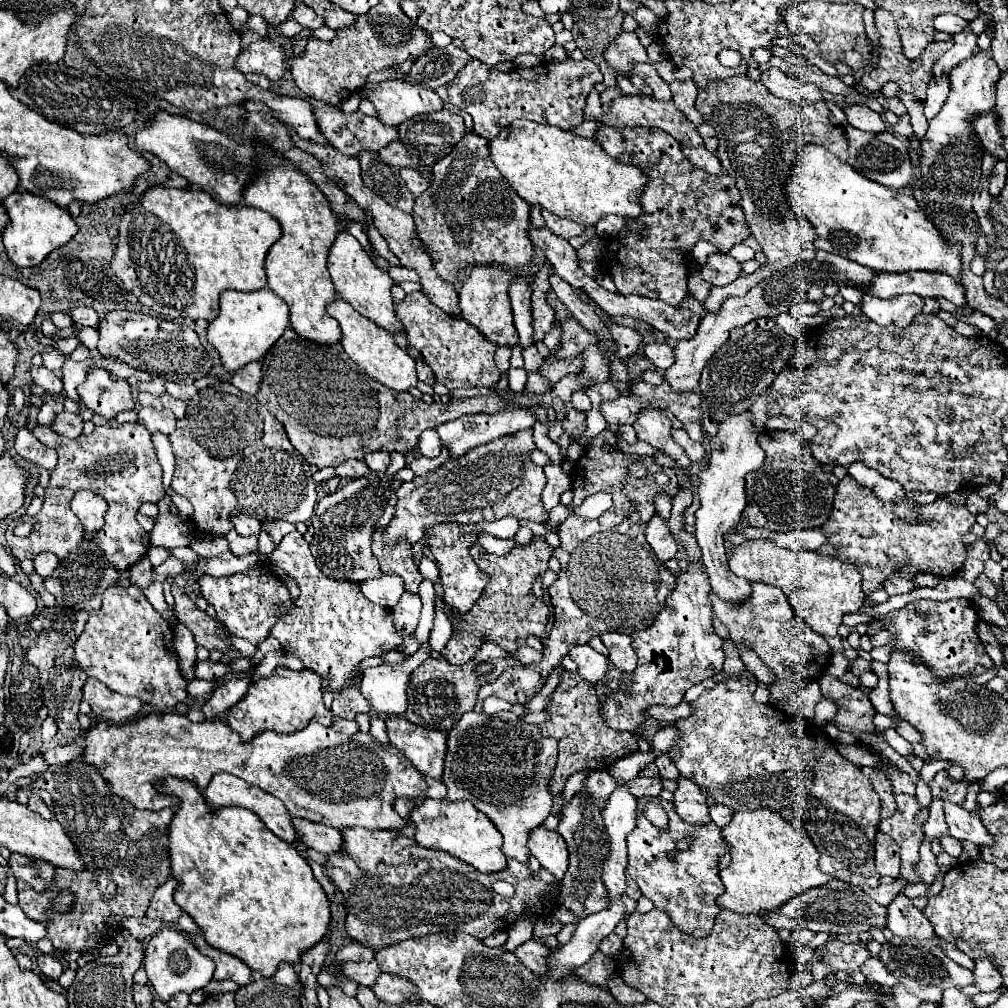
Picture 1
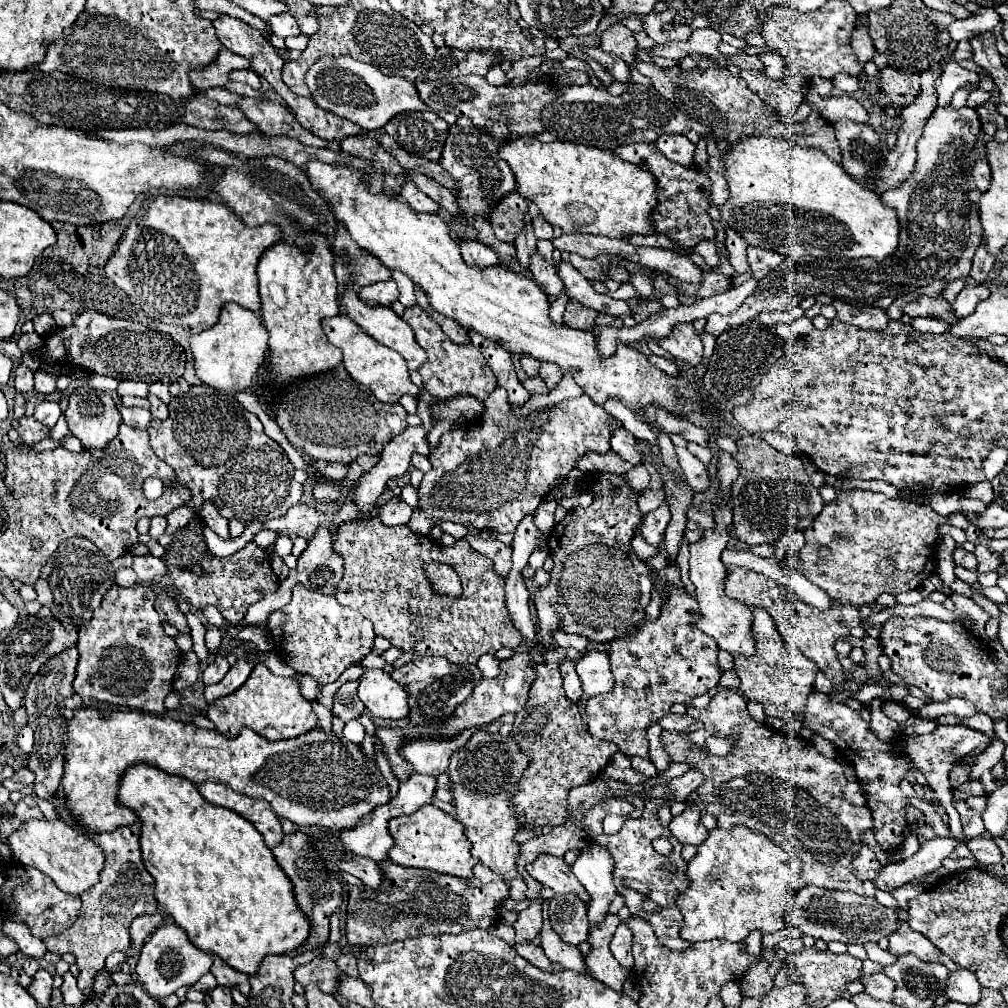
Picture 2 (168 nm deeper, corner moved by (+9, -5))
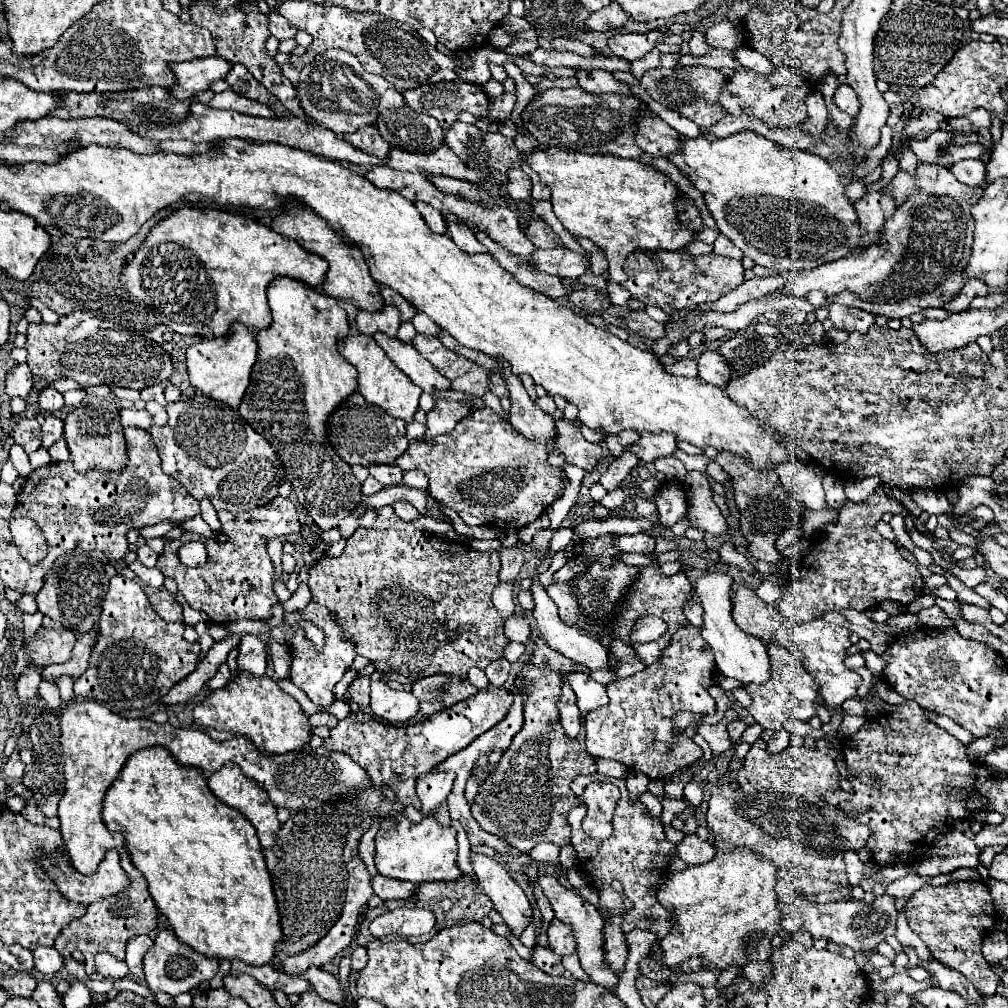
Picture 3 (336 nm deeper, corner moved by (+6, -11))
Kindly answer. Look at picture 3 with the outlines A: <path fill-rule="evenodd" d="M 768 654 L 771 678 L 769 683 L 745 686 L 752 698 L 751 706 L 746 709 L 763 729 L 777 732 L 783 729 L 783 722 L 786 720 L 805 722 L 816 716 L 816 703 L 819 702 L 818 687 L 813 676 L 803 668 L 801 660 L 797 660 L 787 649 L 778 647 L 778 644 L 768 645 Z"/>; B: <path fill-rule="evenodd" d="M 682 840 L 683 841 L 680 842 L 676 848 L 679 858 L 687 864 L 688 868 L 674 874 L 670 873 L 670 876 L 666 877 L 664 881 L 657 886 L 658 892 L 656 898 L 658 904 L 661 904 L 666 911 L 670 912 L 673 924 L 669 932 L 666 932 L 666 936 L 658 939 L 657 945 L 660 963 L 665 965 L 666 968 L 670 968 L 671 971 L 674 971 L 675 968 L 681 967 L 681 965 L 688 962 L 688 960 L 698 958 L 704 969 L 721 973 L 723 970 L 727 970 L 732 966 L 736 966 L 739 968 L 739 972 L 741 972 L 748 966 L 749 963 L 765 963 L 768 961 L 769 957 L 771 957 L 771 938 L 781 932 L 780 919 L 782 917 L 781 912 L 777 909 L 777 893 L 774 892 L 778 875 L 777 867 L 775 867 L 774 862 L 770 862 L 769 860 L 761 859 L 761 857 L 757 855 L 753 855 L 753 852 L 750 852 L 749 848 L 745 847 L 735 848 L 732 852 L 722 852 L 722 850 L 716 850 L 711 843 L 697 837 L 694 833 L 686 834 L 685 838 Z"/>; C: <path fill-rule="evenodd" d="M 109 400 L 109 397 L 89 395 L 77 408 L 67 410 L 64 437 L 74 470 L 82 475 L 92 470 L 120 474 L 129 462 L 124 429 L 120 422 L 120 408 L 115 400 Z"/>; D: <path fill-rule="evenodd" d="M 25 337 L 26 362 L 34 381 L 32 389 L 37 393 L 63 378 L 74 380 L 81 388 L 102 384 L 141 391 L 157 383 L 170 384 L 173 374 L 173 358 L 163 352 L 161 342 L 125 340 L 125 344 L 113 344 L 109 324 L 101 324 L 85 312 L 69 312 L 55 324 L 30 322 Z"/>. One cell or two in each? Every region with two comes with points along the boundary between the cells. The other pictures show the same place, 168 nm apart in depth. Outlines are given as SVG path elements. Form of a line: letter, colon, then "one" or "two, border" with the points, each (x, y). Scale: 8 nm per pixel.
A: one
B: two, border (716, 850), (708, 862), (688, 866)
C: one
D: one

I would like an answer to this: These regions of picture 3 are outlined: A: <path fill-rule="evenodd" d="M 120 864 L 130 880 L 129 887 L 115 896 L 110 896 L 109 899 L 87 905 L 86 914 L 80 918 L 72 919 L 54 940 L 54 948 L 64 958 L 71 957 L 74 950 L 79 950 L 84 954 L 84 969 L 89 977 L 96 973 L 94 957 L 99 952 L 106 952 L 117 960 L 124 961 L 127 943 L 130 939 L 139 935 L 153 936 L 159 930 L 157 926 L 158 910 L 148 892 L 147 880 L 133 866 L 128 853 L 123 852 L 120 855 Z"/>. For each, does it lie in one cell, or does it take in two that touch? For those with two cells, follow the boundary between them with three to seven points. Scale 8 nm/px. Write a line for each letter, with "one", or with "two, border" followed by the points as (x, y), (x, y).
A: one

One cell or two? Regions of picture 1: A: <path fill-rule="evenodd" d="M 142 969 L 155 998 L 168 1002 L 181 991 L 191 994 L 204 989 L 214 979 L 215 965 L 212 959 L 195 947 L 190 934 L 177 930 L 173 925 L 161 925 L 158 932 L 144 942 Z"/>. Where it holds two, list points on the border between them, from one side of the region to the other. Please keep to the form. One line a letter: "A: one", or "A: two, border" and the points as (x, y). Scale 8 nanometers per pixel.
A: one

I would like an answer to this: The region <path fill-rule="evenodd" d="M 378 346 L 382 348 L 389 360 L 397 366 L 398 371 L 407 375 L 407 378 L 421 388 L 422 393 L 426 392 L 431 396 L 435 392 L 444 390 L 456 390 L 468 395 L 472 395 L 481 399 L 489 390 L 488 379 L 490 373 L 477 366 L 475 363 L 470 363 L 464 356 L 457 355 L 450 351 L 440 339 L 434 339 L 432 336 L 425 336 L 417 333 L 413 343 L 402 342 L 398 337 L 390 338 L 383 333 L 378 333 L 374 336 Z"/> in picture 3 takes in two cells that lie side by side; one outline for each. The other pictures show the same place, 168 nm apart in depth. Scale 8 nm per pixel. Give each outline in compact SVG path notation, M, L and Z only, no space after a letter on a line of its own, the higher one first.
M383 333L376 334L374 339L398 371L406 374L413 384L421 388L422 393L434 396L435 392L450 390L451 381L419 354L413 343L402 342L398 337L390 338Z
M417 333L413 346L439 370L442 376L451 381L451 390L471 394L479 399L489 390L490 373L481 366L470 363L464 356L450 351L439 338L434 339L432 336Z

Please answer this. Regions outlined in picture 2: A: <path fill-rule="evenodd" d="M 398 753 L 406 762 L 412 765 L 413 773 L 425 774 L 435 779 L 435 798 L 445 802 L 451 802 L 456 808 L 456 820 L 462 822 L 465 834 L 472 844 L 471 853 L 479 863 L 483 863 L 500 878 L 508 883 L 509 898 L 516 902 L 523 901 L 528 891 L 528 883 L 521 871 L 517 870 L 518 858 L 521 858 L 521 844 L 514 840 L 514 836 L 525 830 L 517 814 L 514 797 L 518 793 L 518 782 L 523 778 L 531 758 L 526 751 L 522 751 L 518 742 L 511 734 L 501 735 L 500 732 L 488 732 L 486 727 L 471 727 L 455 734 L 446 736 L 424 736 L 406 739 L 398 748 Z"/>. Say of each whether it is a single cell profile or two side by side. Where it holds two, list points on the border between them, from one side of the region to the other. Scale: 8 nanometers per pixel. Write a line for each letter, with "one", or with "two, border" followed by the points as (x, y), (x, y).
A: two, border (471, 729), (469, 737), (449, 757), (446, 763), (445, 774), (452, 795), (451, 801)

